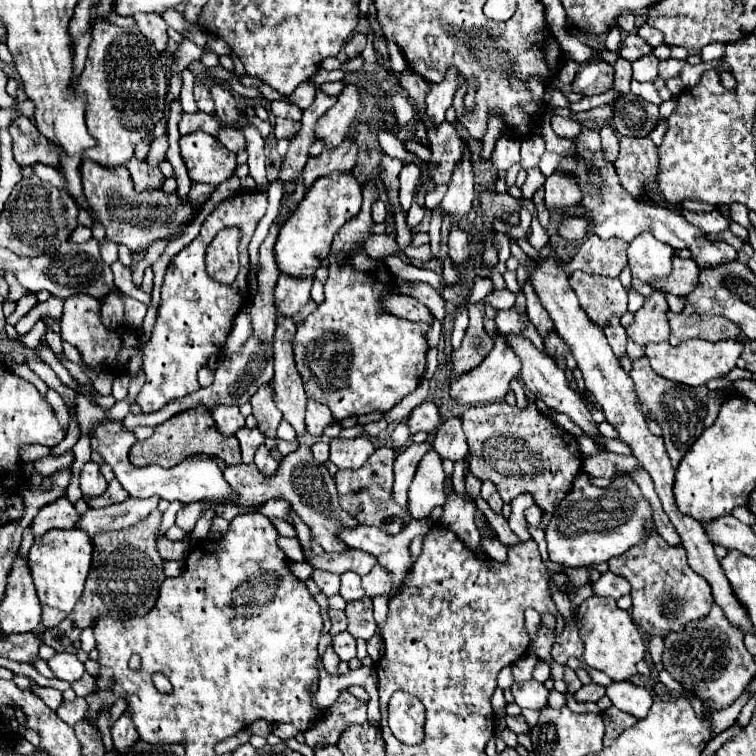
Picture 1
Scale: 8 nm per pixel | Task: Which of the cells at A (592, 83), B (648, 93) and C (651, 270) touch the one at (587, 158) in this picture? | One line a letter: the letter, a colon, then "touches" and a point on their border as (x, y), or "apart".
A: apart
B: apart
C: touches (655, 237)

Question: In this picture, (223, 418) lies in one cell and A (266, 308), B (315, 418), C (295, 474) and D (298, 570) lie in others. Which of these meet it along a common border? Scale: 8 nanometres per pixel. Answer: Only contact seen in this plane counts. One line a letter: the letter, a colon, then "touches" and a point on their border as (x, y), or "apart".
A: touches (226, 404)
B: apart
C: apart
D: apart

